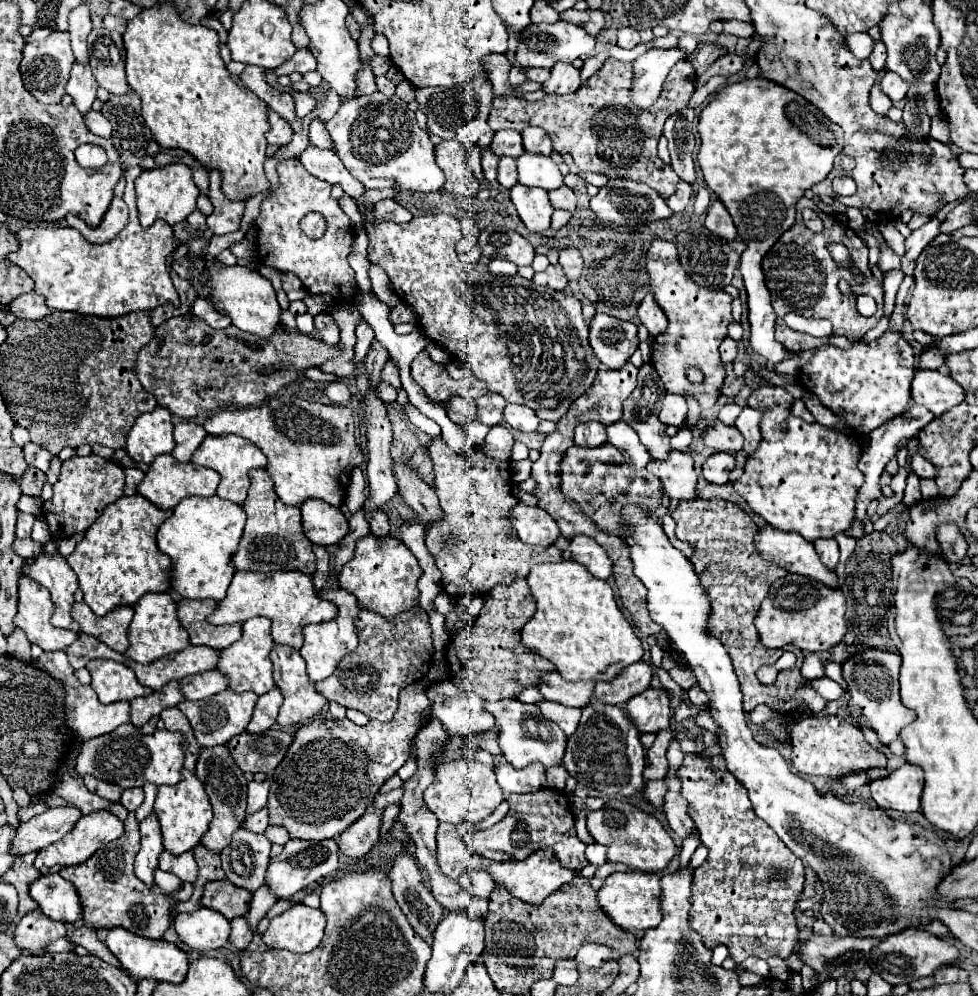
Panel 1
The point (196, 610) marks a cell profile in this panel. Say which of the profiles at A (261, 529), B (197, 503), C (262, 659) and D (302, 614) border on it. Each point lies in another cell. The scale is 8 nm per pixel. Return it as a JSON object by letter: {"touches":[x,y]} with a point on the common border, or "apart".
{"A":"apart","B":{"touches":[197,599]},"C":{"touches":[236,640]},"D":{"touches":[218,624]}}

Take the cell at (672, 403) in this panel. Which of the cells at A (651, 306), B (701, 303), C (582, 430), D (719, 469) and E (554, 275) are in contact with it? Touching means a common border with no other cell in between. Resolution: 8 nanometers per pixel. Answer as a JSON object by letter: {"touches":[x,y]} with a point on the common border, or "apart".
{"A":"apart","B":{"touches":[676,394]},"C":"apart","D":"apart","E":"apart"}

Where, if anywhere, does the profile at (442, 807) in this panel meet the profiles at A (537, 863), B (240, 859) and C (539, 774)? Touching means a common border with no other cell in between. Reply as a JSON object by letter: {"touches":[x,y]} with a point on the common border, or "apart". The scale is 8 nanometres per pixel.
{"A":"apart","B":"apart","C":{"touches":[498,784]}}

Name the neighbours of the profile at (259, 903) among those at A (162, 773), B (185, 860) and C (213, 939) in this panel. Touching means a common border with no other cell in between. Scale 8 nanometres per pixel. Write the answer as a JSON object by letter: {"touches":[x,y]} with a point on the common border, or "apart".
{"A":"apart","B":"apart","C":"apart"}

